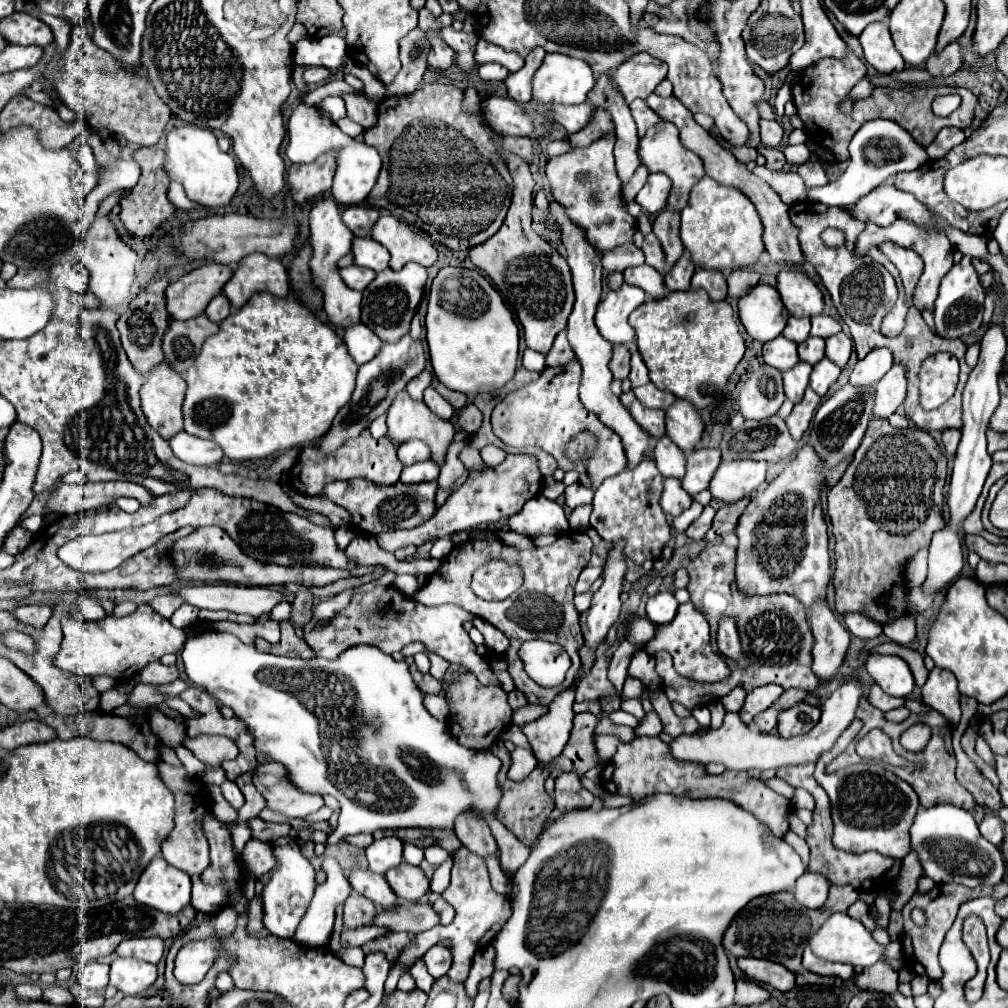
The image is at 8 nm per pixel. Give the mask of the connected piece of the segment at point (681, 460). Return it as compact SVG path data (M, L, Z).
M663 436L655 446L655 462L663 478L683 478L685 476L685 454L667 438Z

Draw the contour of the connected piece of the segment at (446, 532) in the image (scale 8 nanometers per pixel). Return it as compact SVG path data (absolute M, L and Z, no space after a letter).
M507 454L505 460L491 468L485 466L483 470L469 470L467 478L457 484L457 488L451 492L451 496L447 498L447 502L437 510L437 514L423 522L421 526L413 528L413 530L403 530L403 532L387 532L377 536L377 544L383 546L389 552L395 552L397 548L403 548L407 544L415 544L421 546L429 540L437 540L443 536L451 536L455 532L461 530L469 530L469 528L477 528L481 524L497 524L499 520L509 518L511 514L519 512L521 506L537 496L541 492L541 472L537 466L535 456L529 454Z

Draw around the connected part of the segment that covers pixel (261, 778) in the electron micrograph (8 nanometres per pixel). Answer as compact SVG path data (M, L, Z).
M261 762L253 772L253 784L265 798L265 806L287 818L305 818L323 806L323 798L315 794L297 792L285 780L285 768L277 762Z

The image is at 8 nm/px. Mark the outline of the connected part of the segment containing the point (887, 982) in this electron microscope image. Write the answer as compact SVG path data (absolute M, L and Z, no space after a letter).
M877 962L871 968L863 968L853 978L853 984L865 992L893 992L897 990L897 978L899 974L893 972L887 962Z

